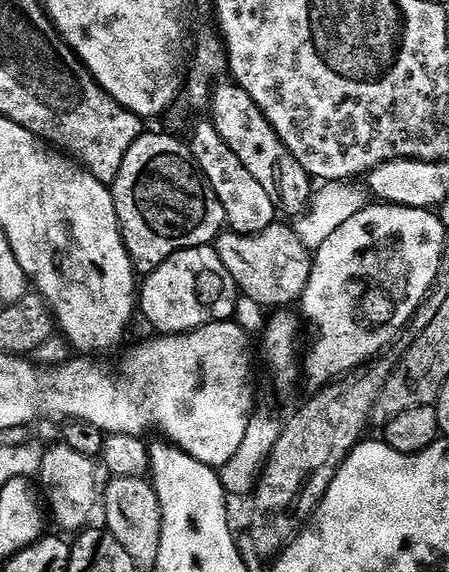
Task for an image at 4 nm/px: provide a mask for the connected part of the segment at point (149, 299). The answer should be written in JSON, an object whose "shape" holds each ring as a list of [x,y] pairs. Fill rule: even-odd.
{"shape":[[[202,244],[196,248],[182,248],[165,258],[156,268],[146,273],[147,281],[142,281],[137,292],[137,304],[143,307],[143,316],[156,329],[159,334],[178,334],[191,332],[202,324],[214,324],[216,320],[230,320],[236,314],[235,304],[231,299],[237,296],[236,289],[231,282],[229,270],[225,270],[225,262],[217,254],[214,246]]]}

